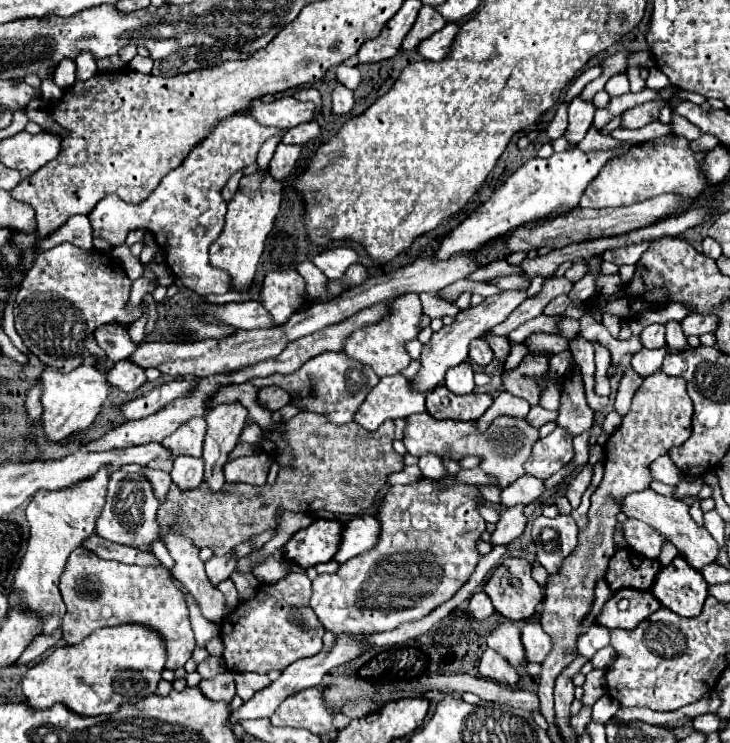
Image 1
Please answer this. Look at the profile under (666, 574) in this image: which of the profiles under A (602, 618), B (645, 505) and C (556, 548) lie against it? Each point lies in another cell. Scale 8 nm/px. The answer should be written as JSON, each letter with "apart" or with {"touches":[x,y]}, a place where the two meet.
{"A":{"touches":[655,597]},"B":{"touches":[691,566]},"C":"apart"}

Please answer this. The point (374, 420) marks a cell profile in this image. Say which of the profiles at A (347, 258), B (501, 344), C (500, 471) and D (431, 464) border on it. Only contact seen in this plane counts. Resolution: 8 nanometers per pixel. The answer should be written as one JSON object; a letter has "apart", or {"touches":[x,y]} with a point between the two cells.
{"A":"apart","B":"apart","C":{"touches":[415,413]},"D":"apart"}

